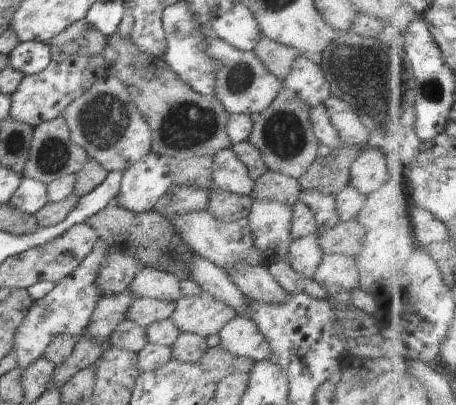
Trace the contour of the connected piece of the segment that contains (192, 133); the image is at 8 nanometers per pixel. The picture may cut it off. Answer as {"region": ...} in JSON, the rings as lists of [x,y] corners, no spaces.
{"region":[[[114,33],[108,38],[108,43],[101,53],[106,63],[107,76],[117,77],[128,89],[136,109],[145,117],[152,131],[151,151],[160,157],[185,160],[194,156],[214,156],[218,151],[231,147],[231,141],[226,131],[229,113],[224,109],[216,96],[204,96],[188,87],[178,75],[171,71],[163,57],[154,57],[140,51],[132,43],[131,35],[120,37]]]}

